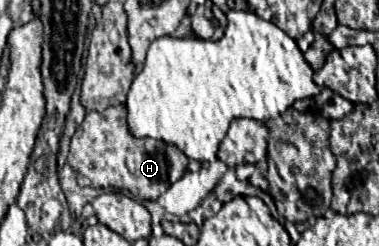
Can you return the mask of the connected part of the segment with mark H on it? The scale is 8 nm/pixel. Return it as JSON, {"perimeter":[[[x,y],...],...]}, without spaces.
{"perimeter":[[[118,105],[118,107],[106,109],[104,113],[96,113],[96,111],[86,113],[82,125],[76,129],[76,133],[72,137],[68,163],[72,165],[72,169],[76,169],[84,177],[88,177],[92,181],[92,187],[114,187],[114,189],[132,193],[132,197],[138,201],[144,201],[144,199],[160,197],[160,193],[164,193],[164,189],[168,189],[168,185],[176,183],[186,171],[188,157],[184,157],[184,153],[180,153],[180,149],[172,149],[172,145],[164,145],[162,141],[152,141],[150,137],[144,137],[144,139],[132,137],[132,133],[128,133],[128,125],[126,125],[126,109],[124,109],[124,105]]]}

